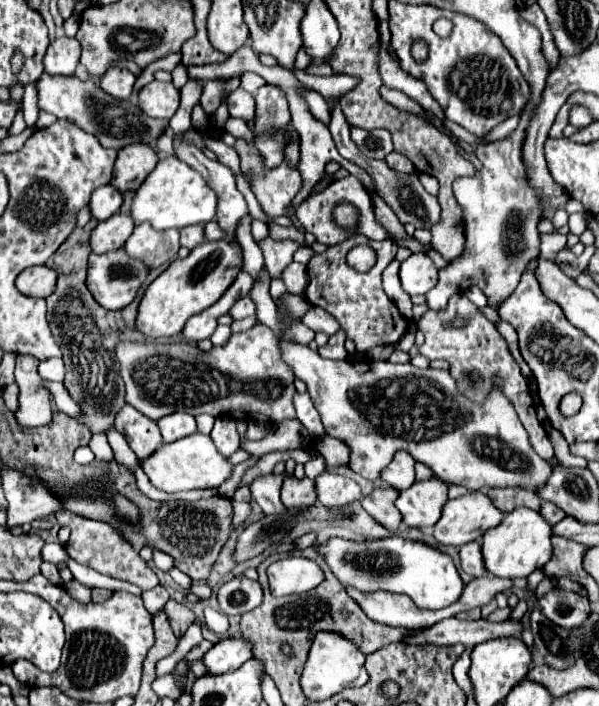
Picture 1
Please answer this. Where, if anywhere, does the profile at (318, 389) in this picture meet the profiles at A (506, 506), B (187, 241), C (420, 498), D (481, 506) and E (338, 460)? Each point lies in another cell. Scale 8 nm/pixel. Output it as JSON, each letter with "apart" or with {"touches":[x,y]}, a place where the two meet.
{"A":{"touches":[511,486]},"B":"apart","C":{"touches":[441,479]},"D":{"touches":[478,490]},"E":{"touches":[342,443]}}

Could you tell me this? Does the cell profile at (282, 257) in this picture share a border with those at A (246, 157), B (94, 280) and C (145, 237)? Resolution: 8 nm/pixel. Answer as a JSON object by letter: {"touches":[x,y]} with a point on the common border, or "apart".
{"A":{"touches":[283,239]},"B":"apart","C":"apart"}

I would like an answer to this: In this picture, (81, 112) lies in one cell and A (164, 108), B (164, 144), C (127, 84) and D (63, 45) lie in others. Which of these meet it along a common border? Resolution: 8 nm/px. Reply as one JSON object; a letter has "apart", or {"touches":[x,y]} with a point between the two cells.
{"A":{"touches":[146,114]},"B":{"touches":[159,135]},"C":{"touches":[111,95]},"D":{"touches":[58,74]}}

